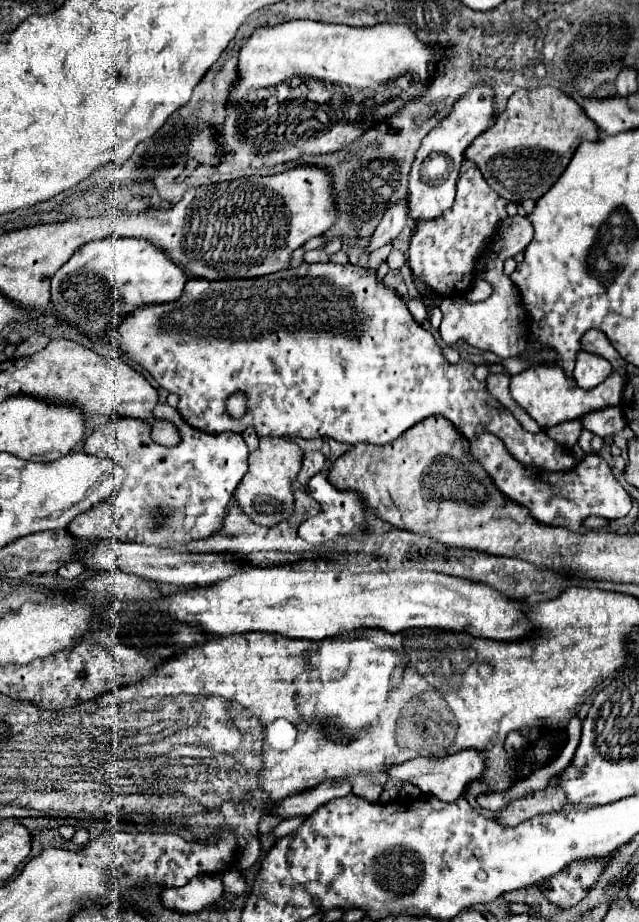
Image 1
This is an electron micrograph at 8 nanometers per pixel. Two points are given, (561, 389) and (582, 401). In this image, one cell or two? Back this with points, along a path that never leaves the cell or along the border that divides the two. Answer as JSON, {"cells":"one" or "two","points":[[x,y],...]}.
{"cells":"one","points":[[569,397]]}

